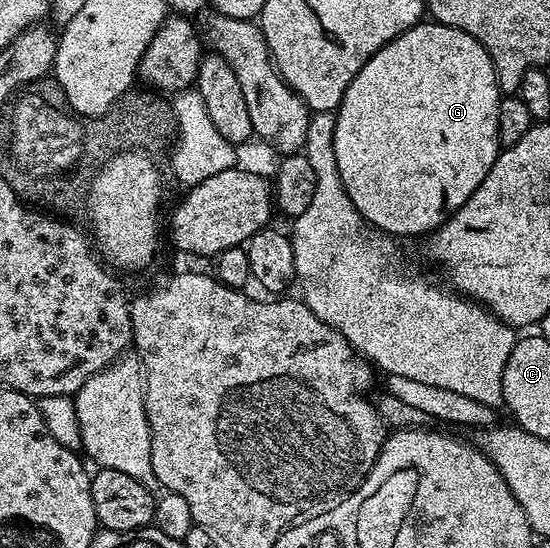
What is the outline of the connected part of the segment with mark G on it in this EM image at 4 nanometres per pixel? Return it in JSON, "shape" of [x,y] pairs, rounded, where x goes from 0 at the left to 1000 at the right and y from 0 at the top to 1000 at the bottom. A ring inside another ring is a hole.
{"shape":[[[762,40],[753,51],[742,53],[713,77],[700,80],[684,99],[676,99],[676,106],[669,106],[669,113],[662,113],[655,135],[647,135],[647,142],[640,142],[633,164],[625,164],[625,179],[611,199],[607,214],[611,223],[607,239],[611,310],[618,310],[625,347],[633,347],[633,361],[640,361],[640,376],[647,376],[647,383],[667,411],[685,416],[689,423],[698,423],[711,434],[767,429],[773,432],[776,427],[787,427],[802,409],[811,407],[820,391],[836,383],[836,376],[844,376],[844,369],[851,369],[851,361],[858,361],[858,354],[869,345],[873,332],[880,332],[887,310],[895,310],[909,276],[905,195],[915,170],[907,162],[902,128],[887,91],[880,91],[880,84],[873,84],[873,77],[865,77],[865,69],[858,69],[858,62],[844,62],[844,55],[829,55],[822,47],[795,40],[775,42]]]}

